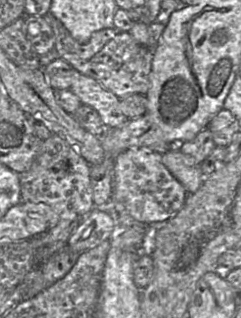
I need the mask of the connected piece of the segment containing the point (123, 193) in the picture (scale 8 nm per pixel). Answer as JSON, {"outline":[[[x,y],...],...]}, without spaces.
{"outline":[[[131,148],[116,157],[112,201],[122,203],[126,211],[139,223],[146,226],[166,223],[183,207],[187,196],[188,193],[183,185],[163,164],[161,154]]]}

